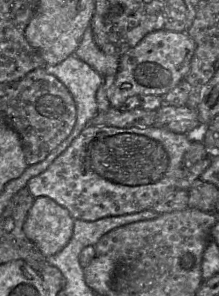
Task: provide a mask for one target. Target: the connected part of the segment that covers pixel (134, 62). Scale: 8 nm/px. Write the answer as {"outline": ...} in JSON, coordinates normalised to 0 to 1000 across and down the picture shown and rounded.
{"outline":[[[699,105],[543,199],[525,274],[493,307],[502,361],[543,365],[598,324],[744,328],[831,274],[868,233],[890,169],[881,132],[849,108]]]}

